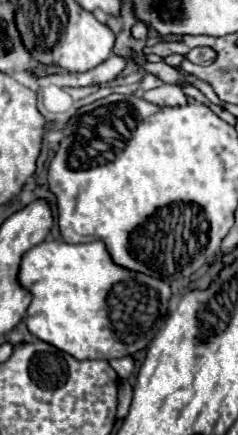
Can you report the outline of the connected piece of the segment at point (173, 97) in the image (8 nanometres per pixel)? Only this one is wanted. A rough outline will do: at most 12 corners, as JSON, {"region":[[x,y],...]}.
{"region":[[162,85],[142,95],[154,105],[186,105],[178,85]]}

